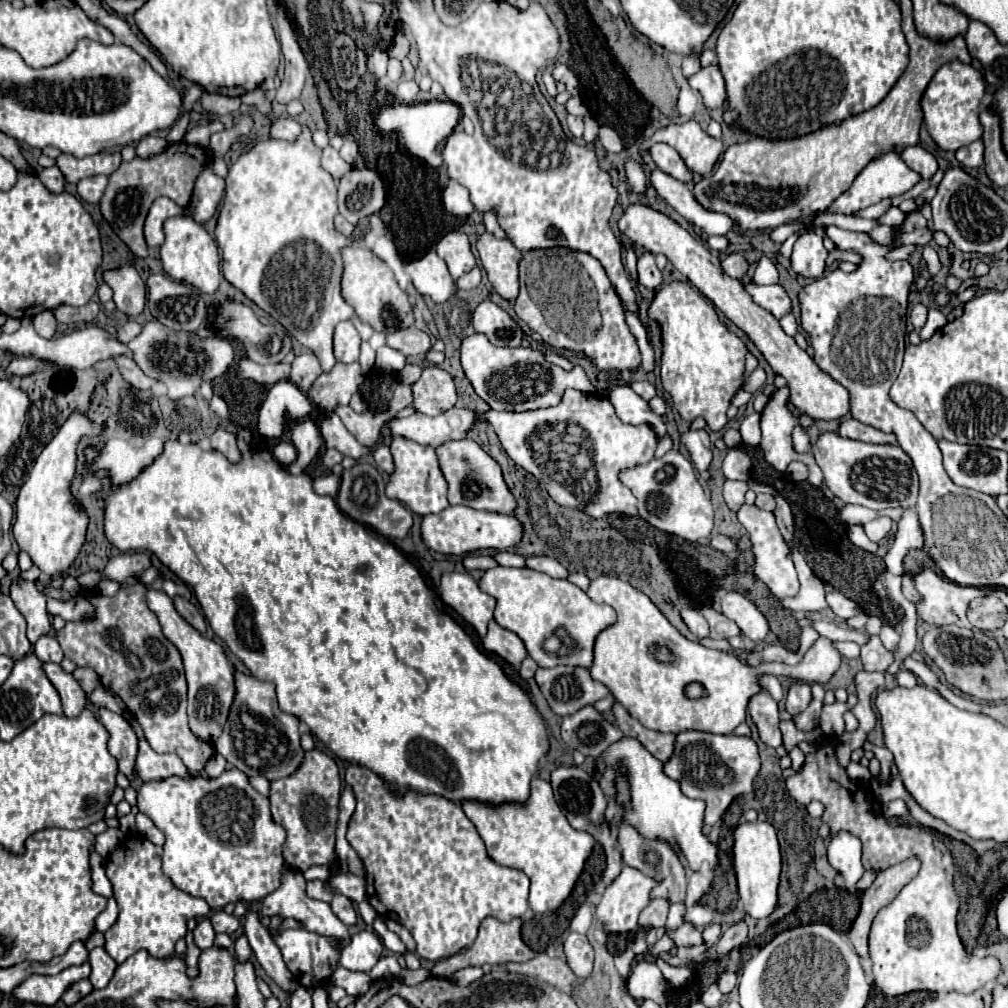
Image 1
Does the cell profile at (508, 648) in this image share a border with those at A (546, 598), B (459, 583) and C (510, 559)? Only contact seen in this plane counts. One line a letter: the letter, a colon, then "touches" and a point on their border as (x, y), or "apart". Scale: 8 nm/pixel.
A: touches (513, 632)
B: touches (486, 629)
C: apart

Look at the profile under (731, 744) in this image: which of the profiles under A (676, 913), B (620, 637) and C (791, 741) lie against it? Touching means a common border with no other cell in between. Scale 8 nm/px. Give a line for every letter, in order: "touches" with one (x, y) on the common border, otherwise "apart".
A: apart
B: touches (704, 731)
C: apart

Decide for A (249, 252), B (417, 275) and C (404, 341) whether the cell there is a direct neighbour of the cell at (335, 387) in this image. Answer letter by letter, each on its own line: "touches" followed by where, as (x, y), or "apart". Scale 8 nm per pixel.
A: touches (330, 370)
B: apart
C: apart

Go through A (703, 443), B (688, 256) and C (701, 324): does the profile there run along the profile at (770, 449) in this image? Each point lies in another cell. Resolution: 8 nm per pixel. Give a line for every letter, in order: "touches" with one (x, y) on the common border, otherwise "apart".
A: apart
B: touches (808, 415)
C: apart

